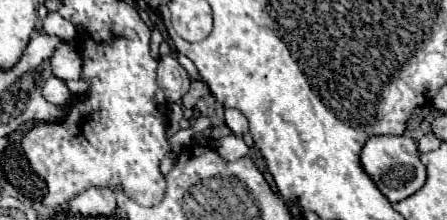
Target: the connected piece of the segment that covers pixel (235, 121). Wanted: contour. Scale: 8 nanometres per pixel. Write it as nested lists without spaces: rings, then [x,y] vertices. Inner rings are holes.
[[[235,108],[225,109],[225,123],[235,135],[244,135],[249,132],[247,118]]]

